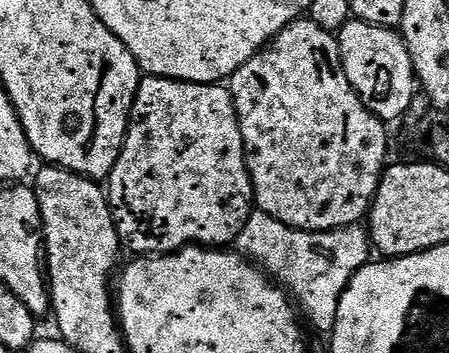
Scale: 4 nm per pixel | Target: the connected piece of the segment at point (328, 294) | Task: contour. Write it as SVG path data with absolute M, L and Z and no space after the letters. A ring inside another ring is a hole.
M255 209L247 218L237 240L238 254L261 265L262 270L311 318L319 331L335 329L337 305L353 276L372 258L371 237L363 225L339 227L335 231L302 231Z

